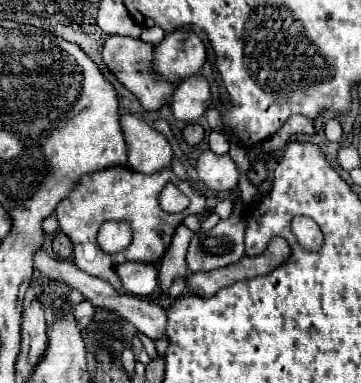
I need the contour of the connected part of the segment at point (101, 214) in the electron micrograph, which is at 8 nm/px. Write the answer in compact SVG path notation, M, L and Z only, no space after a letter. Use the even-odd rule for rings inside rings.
M121 166L105 168L105 170L93 172L89 176L83 176L81 182L73 188L73 192L65 200L61 200L55 210L59 228L73 242L74 264L91 276L103 278L115 290L123 290L121 278L117 274L119 264L125 264L125 262L155 264L163 256L167 246L171 244L175 228L183 222L183 218L189 214L201 214L205 210L205 198L195 188L191 188L189 206L183 212L177 212L177 214L165 212L159 206L159 194L161 194L163 186L171 180L173 182L179 180L171 170L163 170L159 174L147 176L147 174L139 174L139 172L133 172L131 168L121 168ZM109 220L127 222L133 232L131 244L119 254L107 254L97 244L97 232L99 232L101 224L109 222Z

